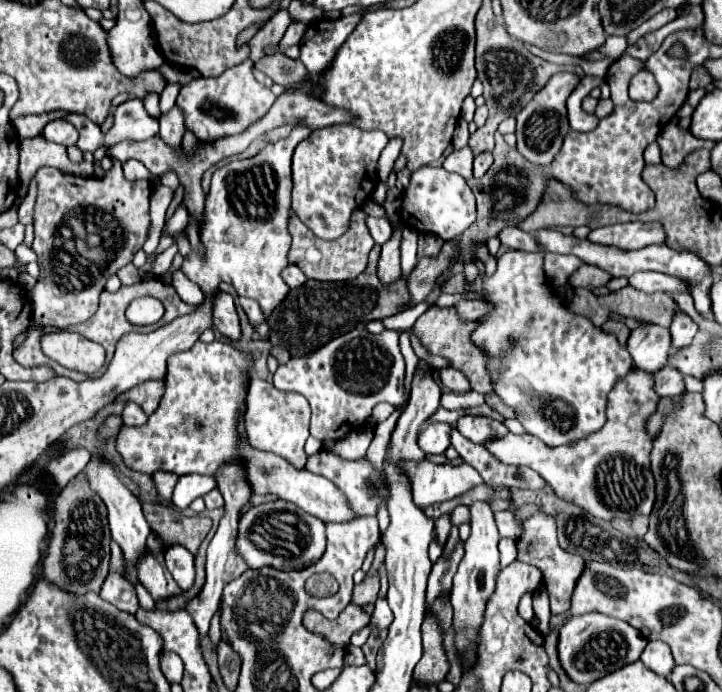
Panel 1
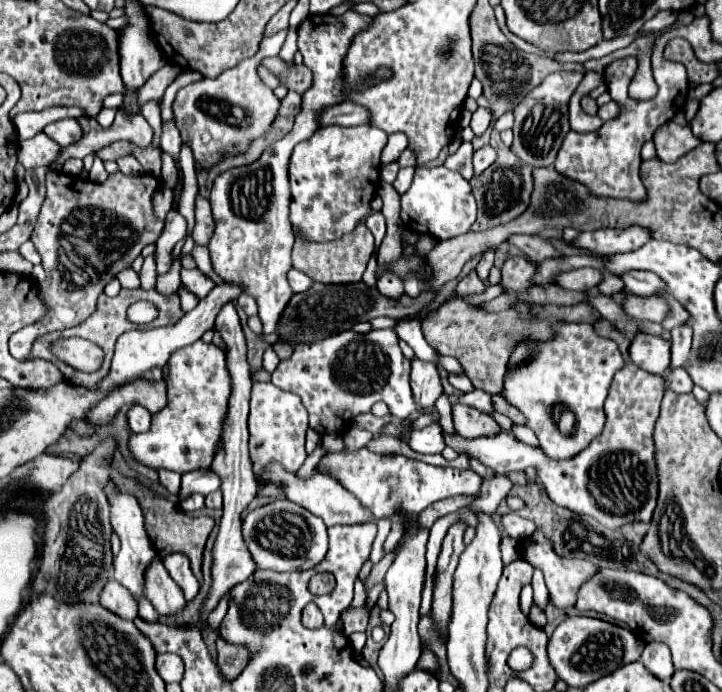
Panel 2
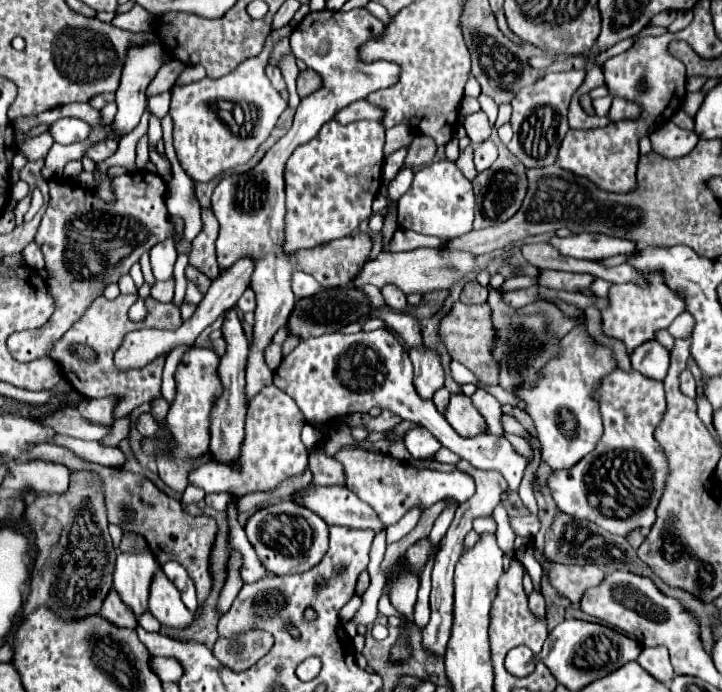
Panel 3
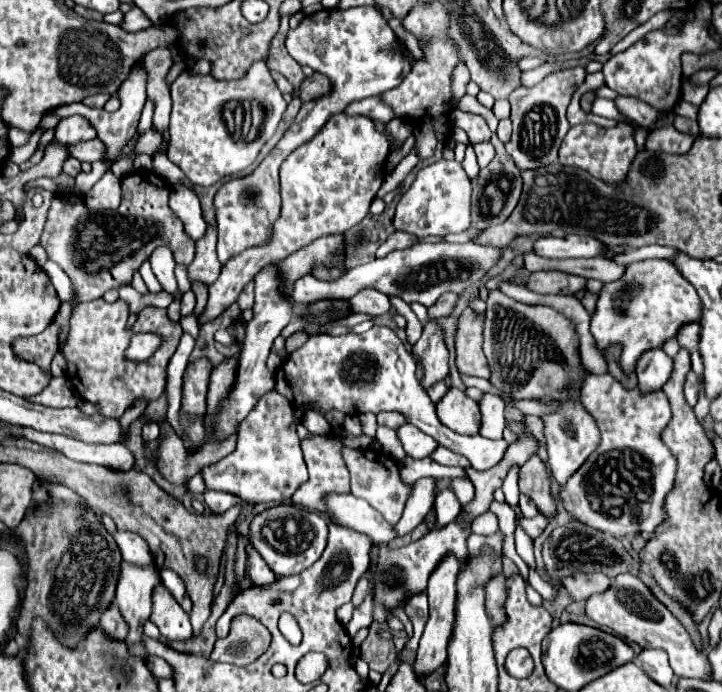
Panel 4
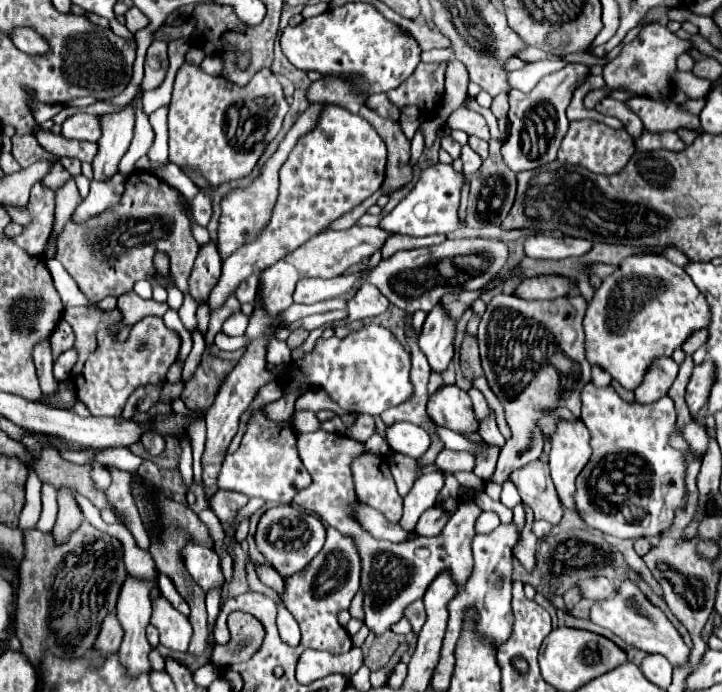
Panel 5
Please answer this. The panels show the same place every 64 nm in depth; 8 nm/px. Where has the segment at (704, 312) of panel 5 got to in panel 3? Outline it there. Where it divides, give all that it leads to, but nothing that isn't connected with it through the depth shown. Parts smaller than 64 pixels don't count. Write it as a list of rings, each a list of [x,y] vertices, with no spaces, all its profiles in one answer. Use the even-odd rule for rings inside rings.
[[[644,272],[648,286],[640,288],[638,284],[614,284],[608,294],[608,306],[600,310],[602,314],[602,332],[608,338],[622,340],[626,344],[628,354],[632,354],[640,344],[656,338],[658,330],[668,330],[668,326],[686,312],[686,302],[664,282],[662,272]]]

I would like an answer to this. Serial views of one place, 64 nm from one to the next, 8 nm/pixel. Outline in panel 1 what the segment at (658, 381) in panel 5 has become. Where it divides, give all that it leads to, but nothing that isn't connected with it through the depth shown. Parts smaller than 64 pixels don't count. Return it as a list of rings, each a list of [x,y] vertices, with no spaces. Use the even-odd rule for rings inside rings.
[[[656,324],[634,330],[628,338],[628,352],[640,370],[658,372],[668,364],[670,332]]]

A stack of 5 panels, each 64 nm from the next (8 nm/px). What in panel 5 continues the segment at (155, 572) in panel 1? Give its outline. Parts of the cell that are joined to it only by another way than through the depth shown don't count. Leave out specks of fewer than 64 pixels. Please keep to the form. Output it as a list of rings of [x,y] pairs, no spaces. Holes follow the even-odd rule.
[[[166,598],[154,600],[154,612],[152,612],[152,624],[160,632],[160,646],[166,646],[176,652],[186,652],[190,638],[192,638],[192,626],[186,616],[182,616]]]

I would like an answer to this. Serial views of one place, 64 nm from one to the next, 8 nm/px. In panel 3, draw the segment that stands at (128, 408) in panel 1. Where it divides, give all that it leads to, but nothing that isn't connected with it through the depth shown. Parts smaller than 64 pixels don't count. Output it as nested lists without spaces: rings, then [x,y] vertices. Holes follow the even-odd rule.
[[[142,414],[142,416],[136,420],[136,428],[138,428],[138,432],[140,432],[142,436],[154,436],[158,424],[156,424],[156,420],[154,420],[150,414]]]

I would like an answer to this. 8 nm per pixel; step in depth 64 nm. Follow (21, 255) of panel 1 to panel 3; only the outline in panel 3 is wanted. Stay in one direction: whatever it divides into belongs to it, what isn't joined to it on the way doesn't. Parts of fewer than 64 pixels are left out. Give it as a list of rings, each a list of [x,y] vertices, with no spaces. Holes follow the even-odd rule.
[[[36,242],[28,244],[28,248],[22,252],[22,256],[24,256],[28,266],[32,266],[32,268],[44,268],[44,256],[42,256],[42,250],[40,250],[40,246]]]

